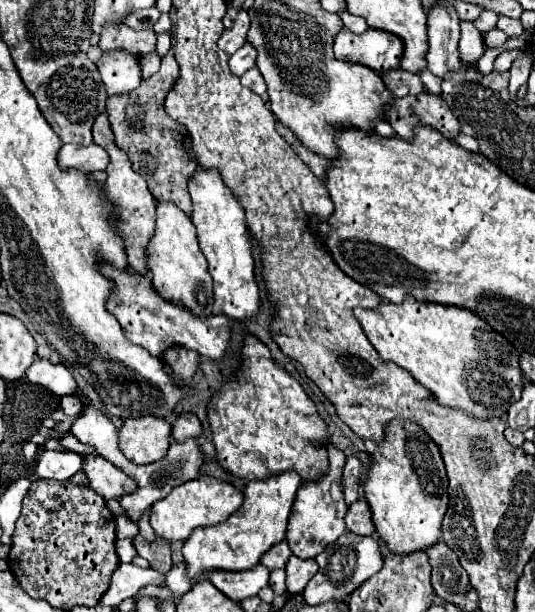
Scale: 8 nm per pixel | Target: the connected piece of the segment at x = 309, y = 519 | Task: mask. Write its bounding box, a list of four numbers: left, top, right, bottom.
[287,444,349,558]

